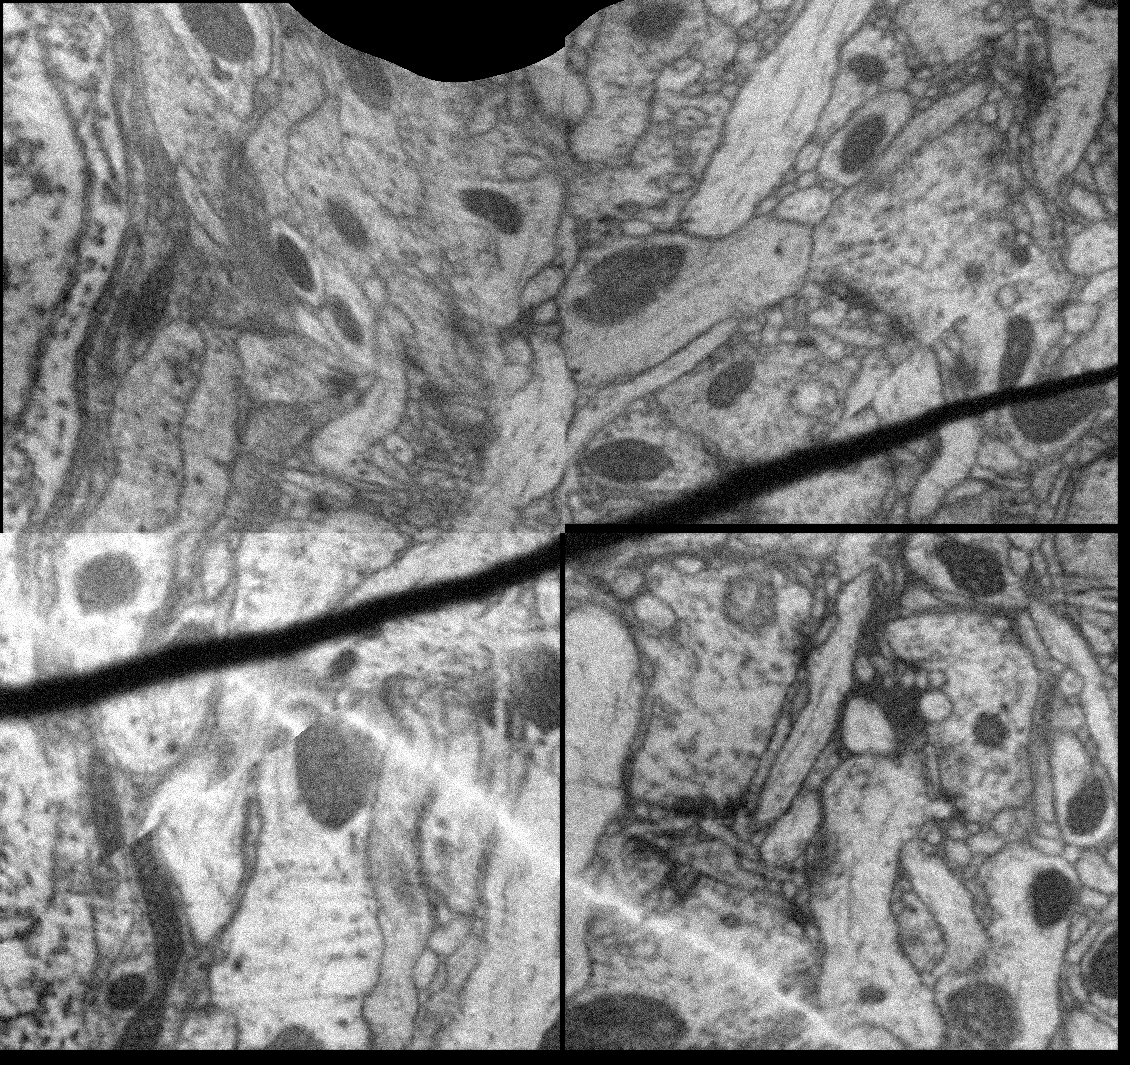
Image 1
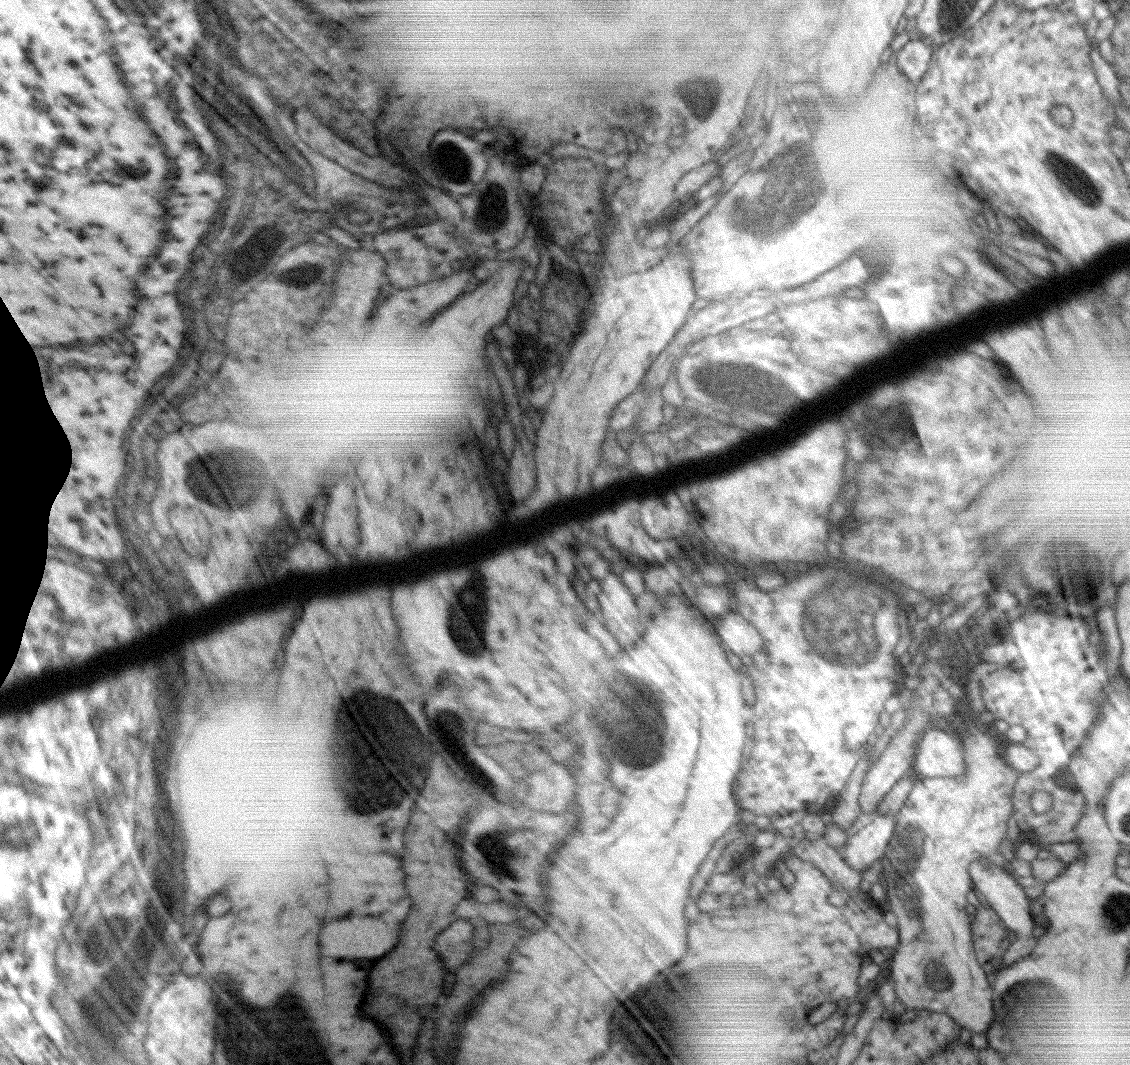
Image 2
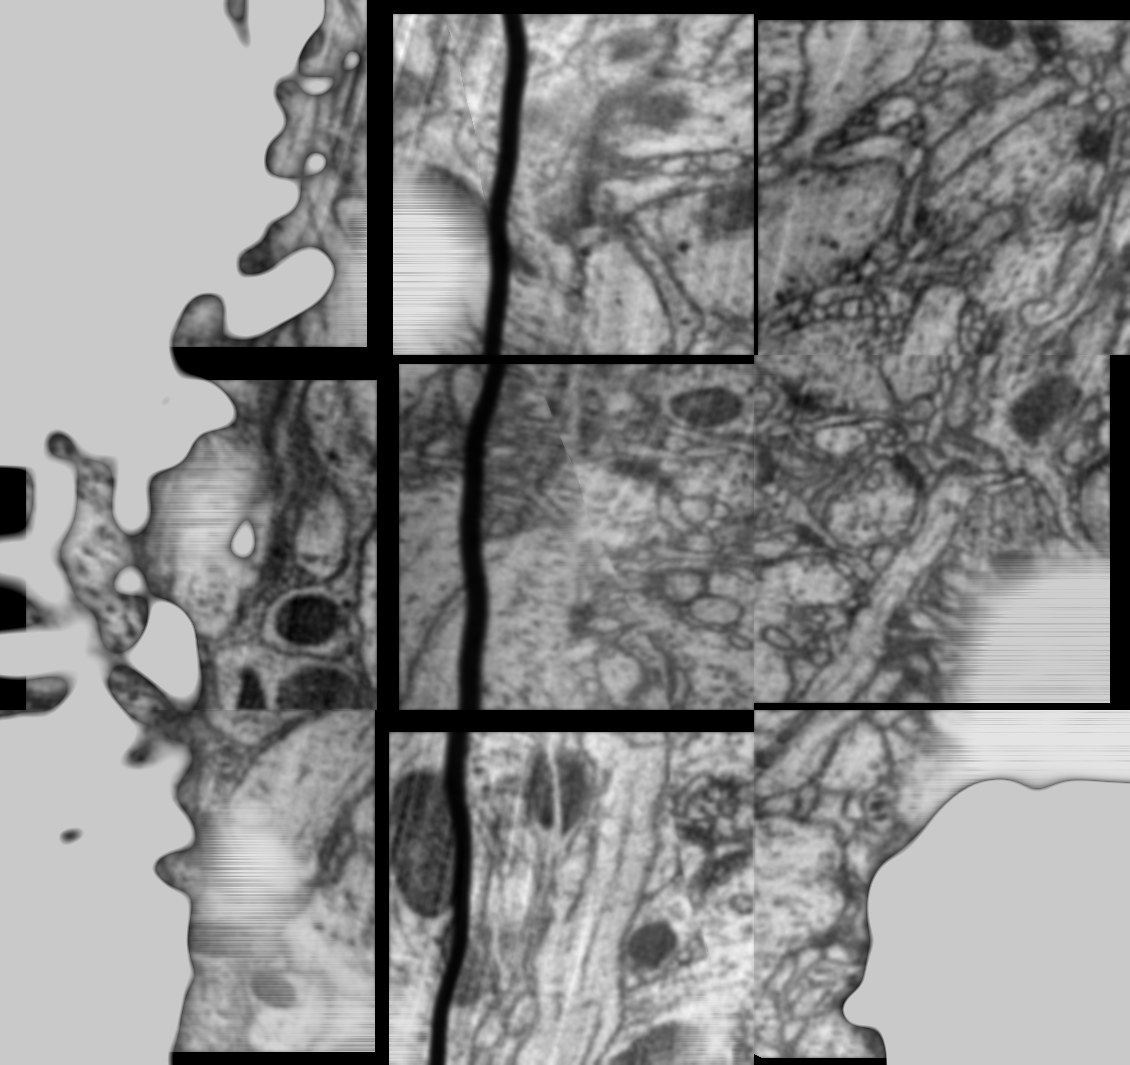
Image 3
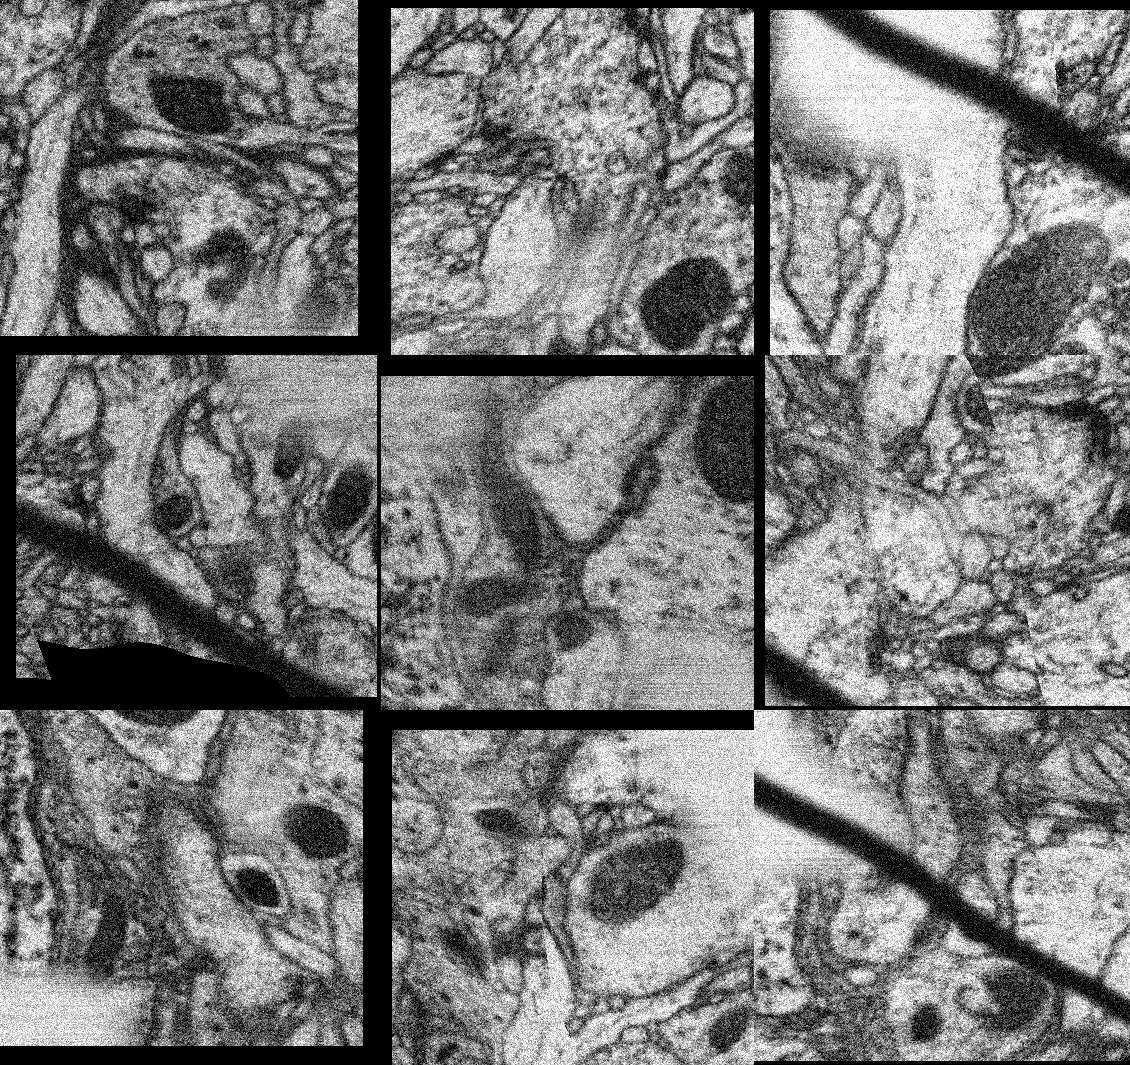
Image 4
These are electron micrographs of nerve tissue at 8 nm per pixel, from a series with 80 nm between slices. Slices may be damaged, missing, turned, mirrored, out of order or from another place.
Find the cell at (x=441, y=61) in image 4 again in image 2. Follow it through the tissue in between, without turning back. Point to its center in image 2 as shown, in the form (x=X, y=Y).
(x=916, y=59)

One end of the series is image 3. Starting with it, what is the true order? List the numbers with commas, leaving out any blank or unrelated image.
3, 4, 1, 2

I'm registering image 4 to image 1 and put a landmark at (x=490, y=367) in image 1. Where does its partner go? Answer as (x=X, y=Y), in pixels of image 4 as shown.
(x=487, y=991)

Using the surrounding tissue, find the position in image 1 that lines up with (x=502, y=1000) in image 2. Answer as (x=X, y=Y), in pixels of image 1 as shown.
(x=460, y=1037)

